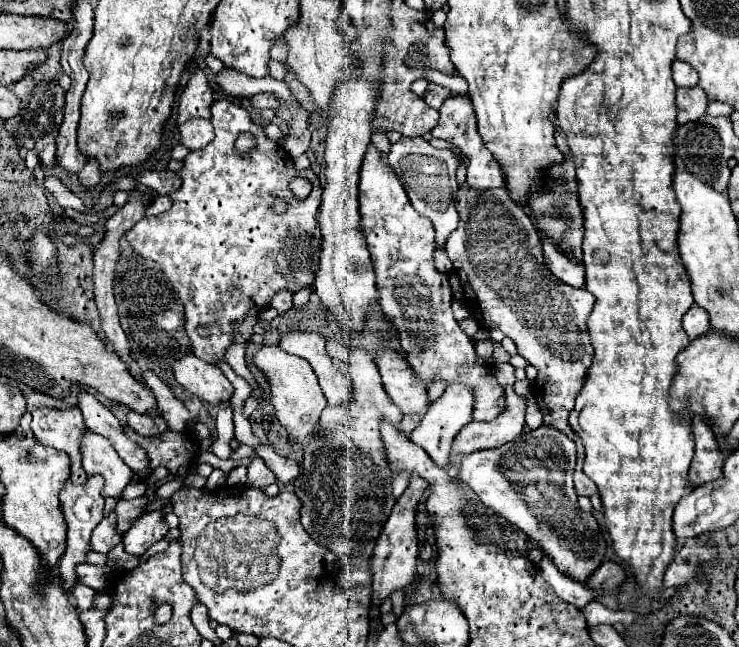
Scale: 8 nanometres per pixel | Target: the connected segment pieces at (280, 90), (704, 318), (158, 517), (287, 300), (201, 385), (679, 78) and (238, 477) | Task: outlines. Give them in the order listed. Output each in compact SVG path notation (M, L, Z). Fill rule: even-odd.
M221 70L217 74L217 84L229 96L251 96L259 92L269 94L291 94L287 84L275 78L249 78L237 70Z
M693 304L689 312L683 316L683 330L687 332L689 340L695 340L697 336L703 336L709 332L709 314Z
M161 510L147 512L123 536L125 552L141 558L155 542L163 540L167 532L169 532L169 526L165 522L165 514Z
M281 290L281 292L277 292L277 294L275 294L275 298L273 298L271 306L273 306L275 310L279 310L279 314L285 314L285 312L289 312L289 310L293 308L291 298L293 298L293 294L289 294L289 292Z
M193 354L183 356L173 366L175 380L193 396L209 402L211 406L217 406L221 402L229 402L233 396L233 386L225 378L225 374L203 360L199 360Z
M675 60L675 64L673 64L673 80L675 80L677 87L691 88L697 85L699 76L695 68L685 62Z
M245 466L233 468L227 476L227 484L231 484L231 486L243 486L245 482L247 482L247 468Z

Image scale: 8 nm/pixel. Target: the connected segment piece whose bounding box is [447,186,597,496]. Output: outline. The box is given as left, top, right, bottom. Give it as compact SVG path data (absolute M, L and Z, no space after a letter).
M461 186L455 202L461 222L447 240L447 256L463 284L463 304L481 328L499 328L515 342L517 352L537 368L533 394L543 412L543 422L553 424L575 440L575 492L579 496L591 496L597 492L597 486L583 474L583 444L573 428L569 428L567 416L573 410L575 398L585 384L589 364L593 362L593 346L585 320L593 310L595 296L585 288L559 282L549 272L543 260L539 232L531 216L511 202L505 188L475 192Z

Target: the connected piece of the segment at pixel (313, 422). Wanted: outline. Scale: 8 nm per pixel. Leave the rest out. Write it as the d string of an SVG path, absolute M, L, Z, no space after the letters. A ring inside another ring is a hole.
M265 346L255 354L257 368L263 370L265 378L271 386L271 404L275 408L275 416L279 424L289 432L289 440L301 444L317 426L321 410L327 406L327 400L317 384L317 376L313 376L313 368L307 360L291 356L283 352L279 346Z

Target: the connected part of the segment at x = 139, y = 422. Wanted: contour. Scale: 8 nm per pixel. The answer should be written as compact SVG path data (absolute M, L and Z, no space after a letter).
M129 412L127 414L127 424L139 434L139 436L145 436L145 438L153 438L153 436L161 436L163 432L167 432L167 424L161 416L157 418L151 418L151 416L145 416L145 414L135 414L135 412Z

